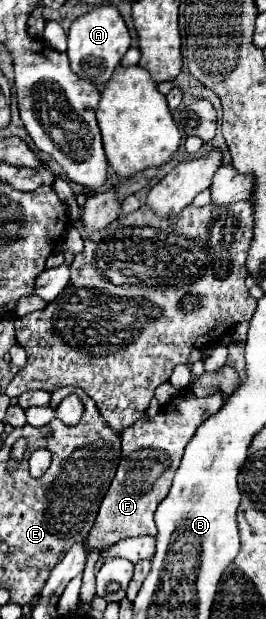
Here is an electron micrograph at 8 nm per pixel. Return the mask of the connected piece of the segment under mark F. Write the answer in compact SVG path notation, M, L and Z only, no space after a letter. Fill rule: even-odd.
M184 391L170 403L162 405L162 409L152 421L134 423L132 427L122 431L122 459L116 477L100 505L96 523L86 539L88 551L94 547L102 549L108 543L116 543L126 537L156 537L154 511L170 491L174 473L184 455L184 447L196 433L196 427L208 415L212 415L212 411L218 411L222 403L224 395L220 391L206 397L196 397L192 391Z

